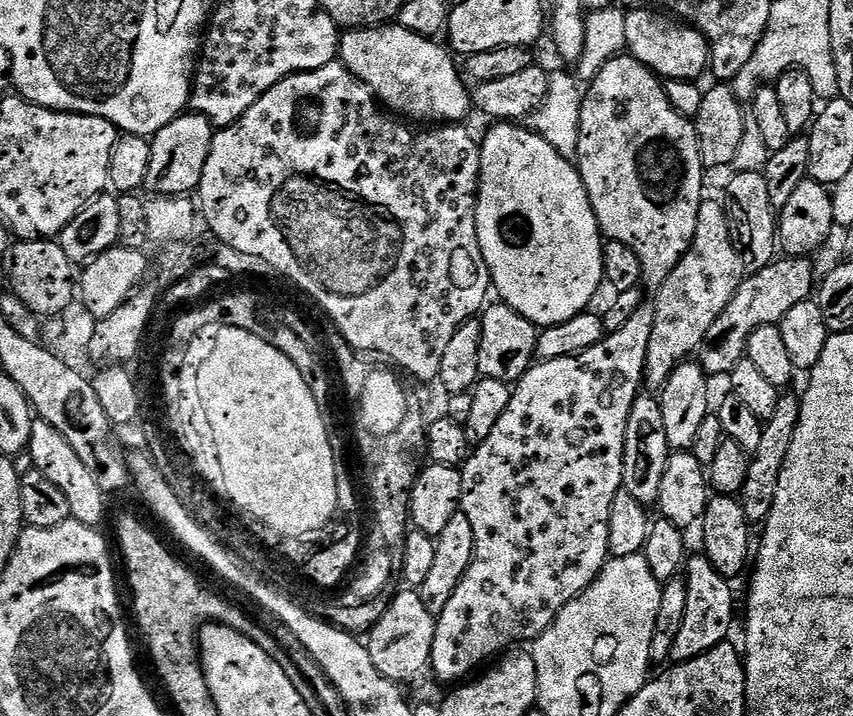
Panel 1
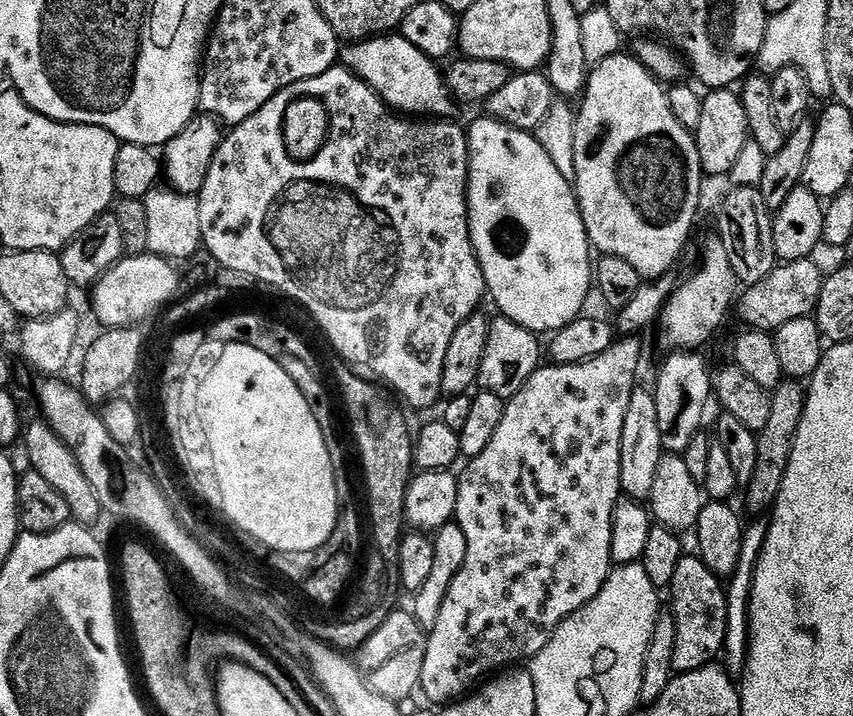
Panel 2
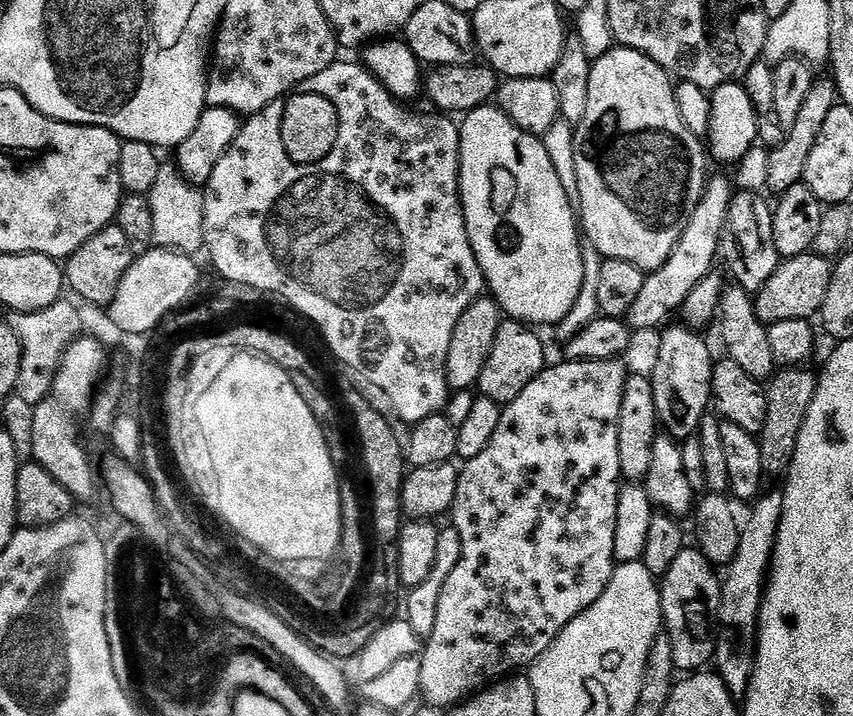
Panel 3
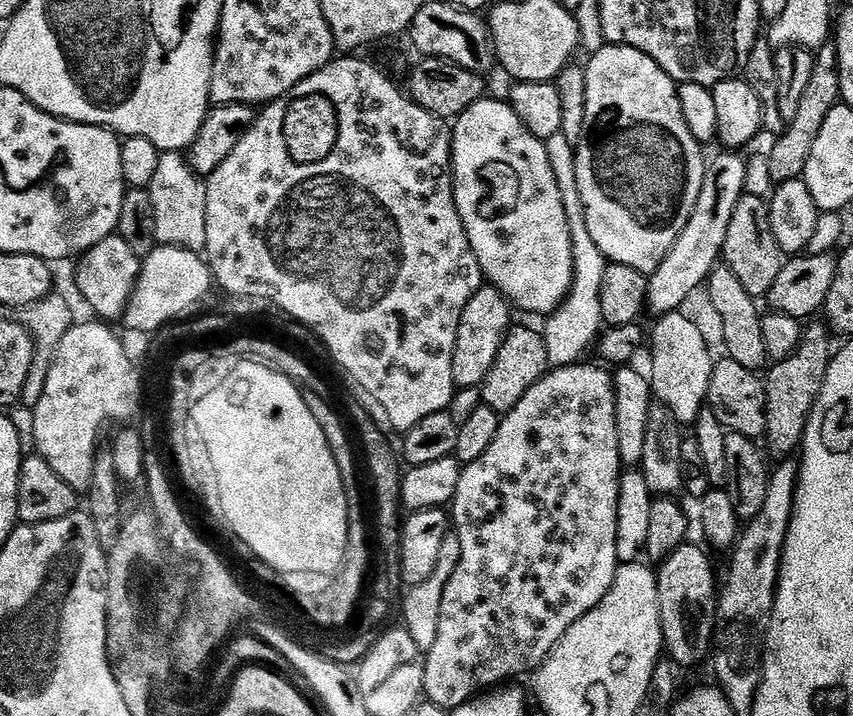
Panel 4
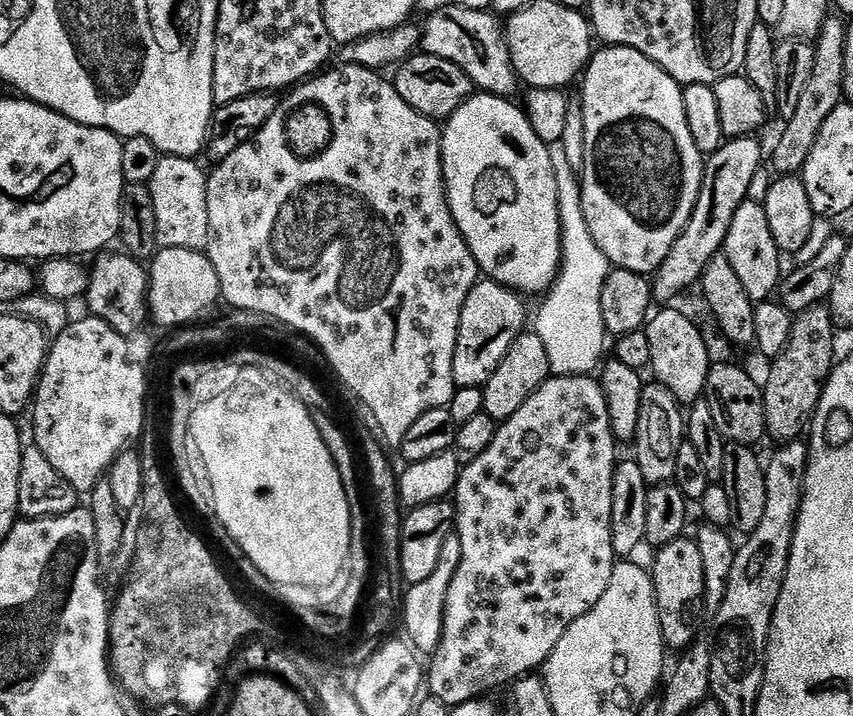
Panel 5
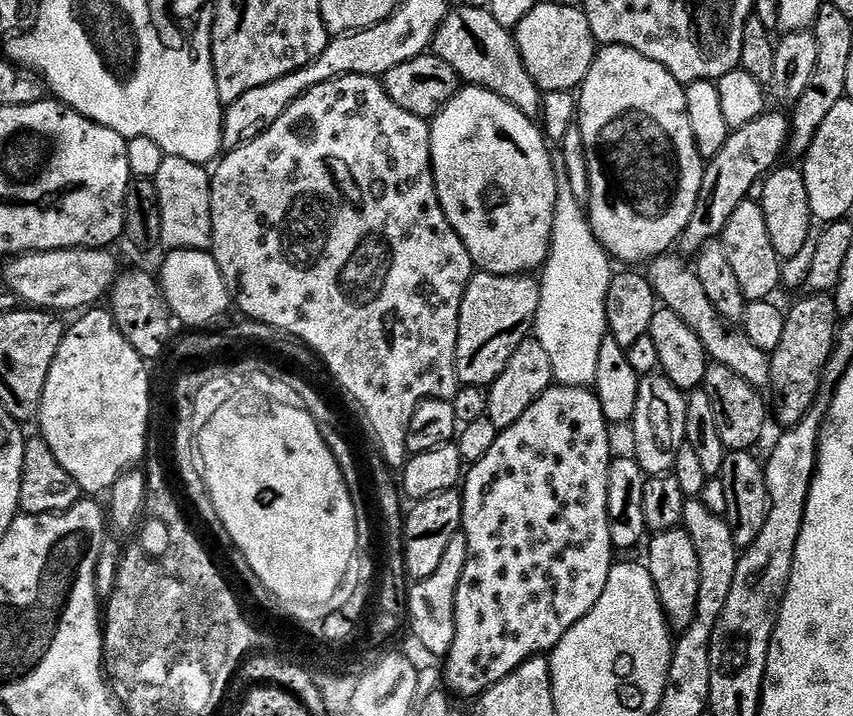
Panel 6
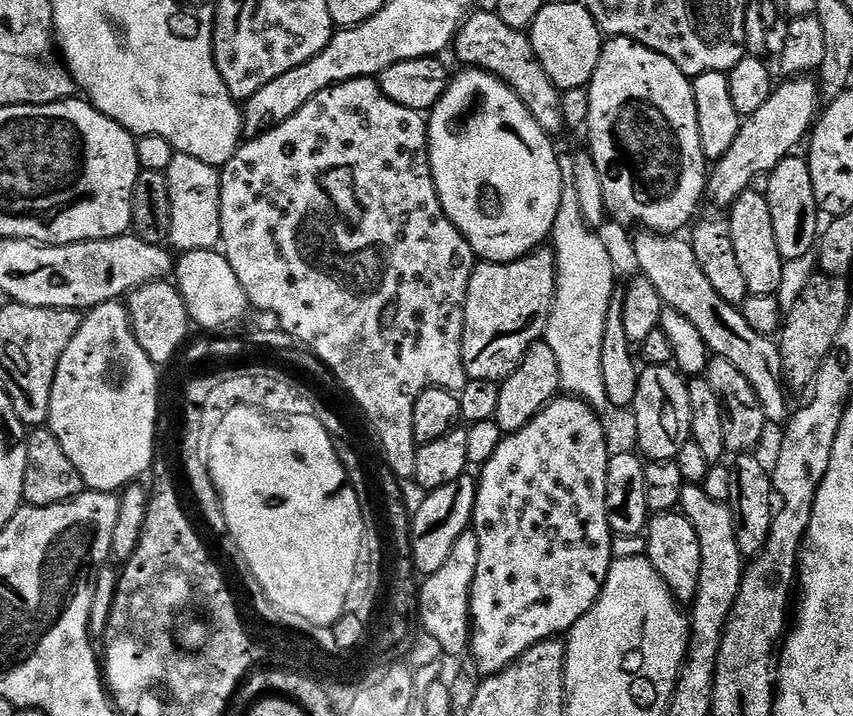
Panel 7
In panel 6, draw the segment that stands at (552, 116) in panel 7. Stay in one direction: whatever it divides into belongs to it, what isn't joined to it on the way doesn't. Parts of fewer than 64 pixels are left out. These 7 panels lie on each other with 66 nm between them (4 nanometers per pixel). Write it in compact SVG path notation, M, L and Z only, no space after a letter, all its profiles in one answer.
M453 7L432 39L431 51L450 62L461 81L490 89L528 116L536 118L541 115L542 89L524 64L515 35L504 28L488 8Z

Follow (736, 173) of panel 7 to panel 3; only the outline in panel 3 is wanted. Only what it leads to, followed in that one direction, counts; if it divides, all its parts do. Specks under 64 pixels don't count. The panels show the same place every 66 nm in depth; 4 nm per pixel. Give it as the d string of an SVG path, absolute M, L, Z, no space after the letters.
M716 176L707 181L704 185L704 193L700 195L700 200L694 206L694 210L688 215L688 225L682 230L682 234L678 238L678 242L674 246L674 250L670 254L670 258L659 268L653 272L647 273L642 282L642 291L638 294L634 306L630 306L626 323L633 333L648 332L651 328L659 329L661 326L669 323L668 316L672 316L683 309L686 298L690 298L690 290L694 290L694 286L698 286L702 282L702 278L706 278L714 270L712 264L718 260L720 251L720 235L722 234L722 226L726 220L726 210L730 206L734 195L734 184L731 179L728 180L724 176Z

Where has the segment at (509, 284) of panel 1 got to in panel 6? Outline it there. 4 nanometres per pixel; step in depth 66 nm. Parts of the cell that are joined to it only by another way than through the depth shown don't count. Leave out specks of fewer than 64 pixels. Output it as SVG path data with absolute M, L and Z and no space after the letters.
M464 86L457 92L453 100L440 109L438 115L431 121L430 127L432 129L432 173L436 179L440 205L450 222L450 226L462 238L473 265L481 272L489 272L499 276L535 273L548 258L548 248L552 244L554 202L556 201L556 175L552 165L553 153L548 152L549 141L546 139L545 133L538 127L537 121L522 110L518 110L515 104L510 103L509 100L503 100L501 96L491 92L488 88Z

